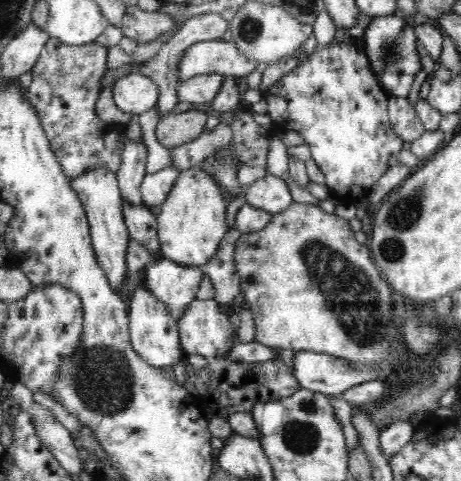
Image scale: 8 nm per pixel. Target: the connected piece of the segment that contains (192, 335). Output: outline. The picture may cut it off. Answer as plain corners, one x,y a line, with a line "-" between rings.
195,299
182,316
177,319
181,348
187,355
201,354
204,357
217,357
227,354
233,348
233,340
237,339
238,326
231,322
220,304
215,300

